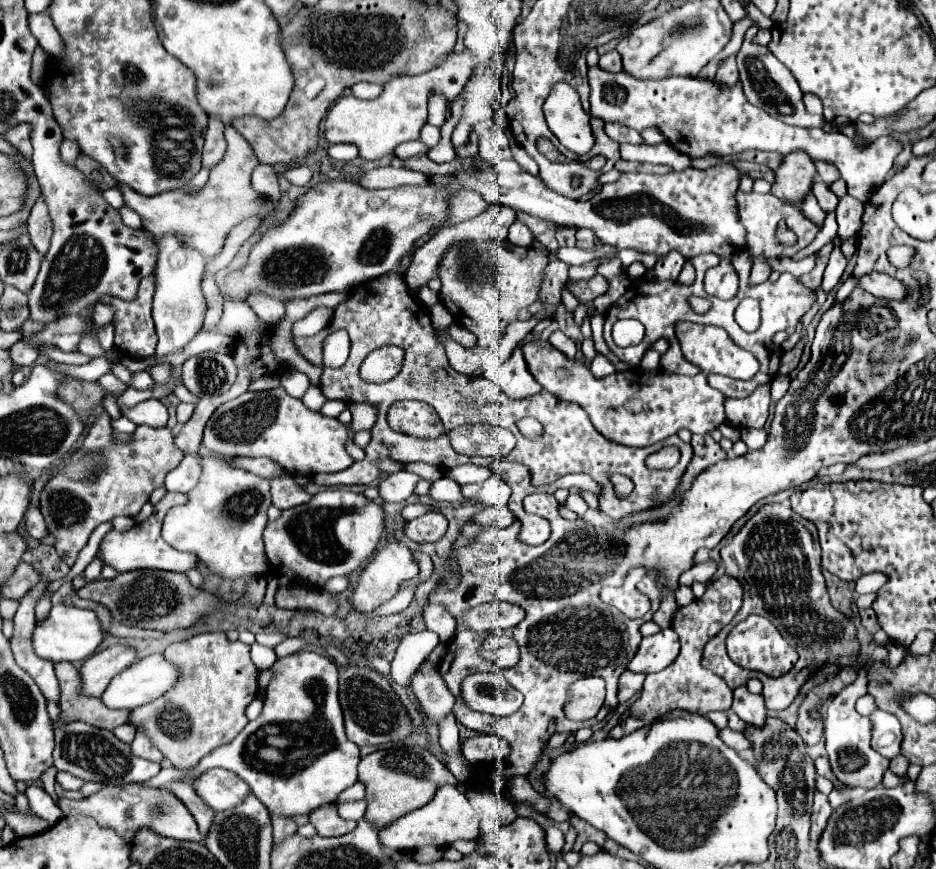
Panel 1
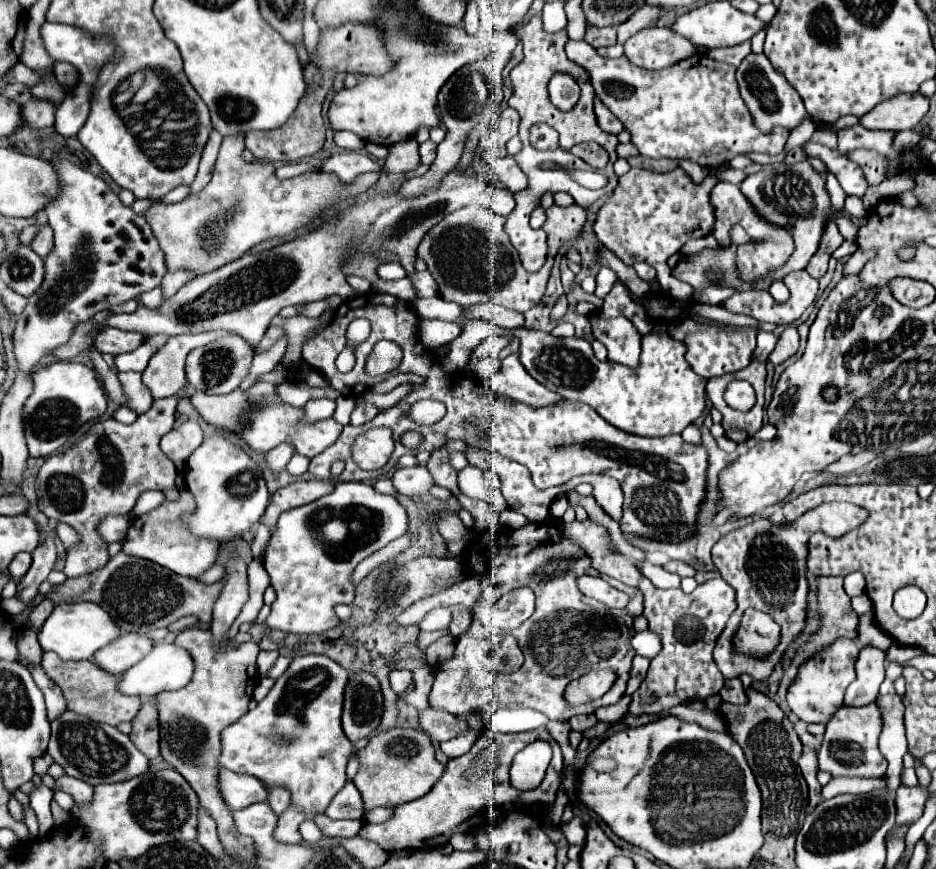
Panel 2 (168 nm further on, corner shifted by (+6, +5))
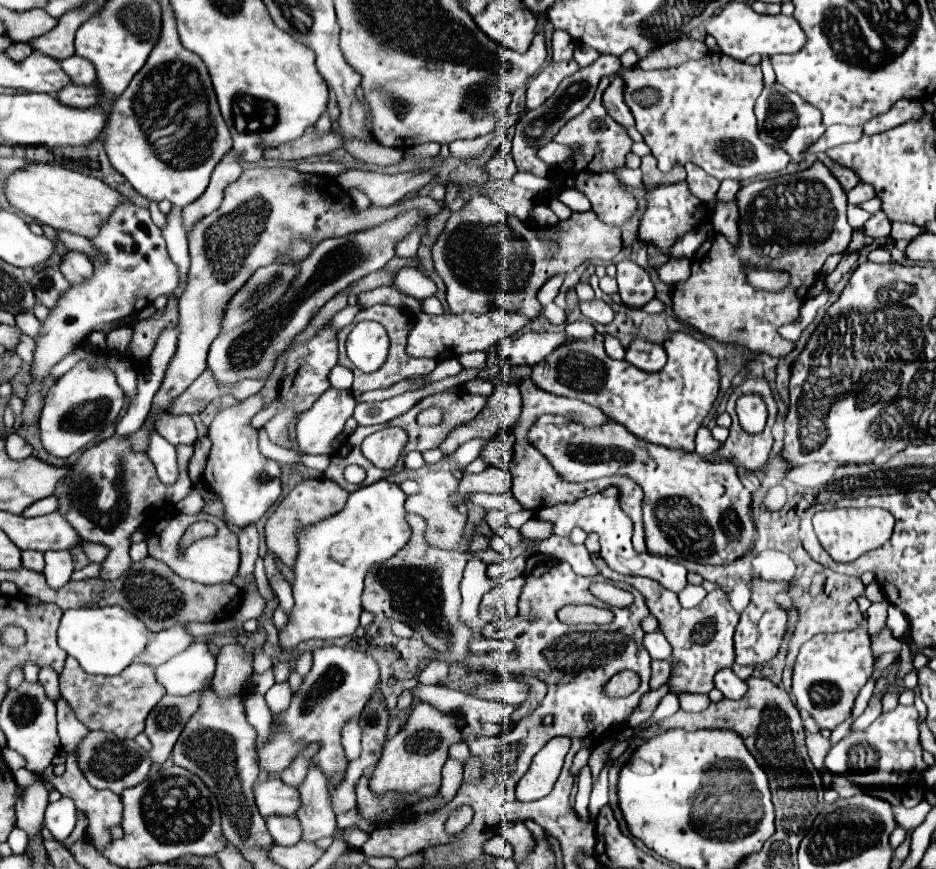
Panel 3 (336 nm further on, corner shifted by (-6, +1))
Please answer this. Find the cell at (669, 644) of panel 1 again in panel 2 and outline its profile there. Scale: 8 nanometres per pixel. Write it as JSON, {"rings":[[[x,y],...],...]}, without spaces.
{"rings":[[[646,629],[632,637],[632,647],[634,647],[636,655],[654,659],[654,655],[658,655],[658,651],[662,649],[662,641],[658,639],[658,635],[654,635],[650,629]]]}

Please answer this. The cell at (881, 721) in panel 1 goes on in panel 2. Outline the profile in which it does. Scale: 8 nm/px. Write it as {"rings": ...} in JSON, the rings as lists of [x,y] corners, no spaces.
{"rings":[[[892,661],[886,667],[886,679],[880,685],[880,693],[876,697],[876,705],[882,711],[882,735],[878,747],[888,761],[886,771],[886,787],[896,791],[900,787],[900,771],[902,757],[906,755],[906,733],[904,733],[904,705],[896,695],[892,681],[902,675],[902,665]]]}

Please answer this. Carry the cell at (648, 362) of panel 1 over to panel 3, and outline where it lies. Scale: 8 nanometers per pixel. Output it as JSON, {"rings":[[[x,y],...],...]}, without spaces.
{"rings":[[[630,259],[620,261],[616,267],[618,267],[616,279],[620,287],[620,297],[630,309],[638,309],[650,299],[654,299],[656,289],[650,279],[650,273],[644,267],[640,267]]]}

